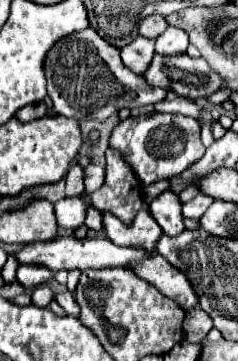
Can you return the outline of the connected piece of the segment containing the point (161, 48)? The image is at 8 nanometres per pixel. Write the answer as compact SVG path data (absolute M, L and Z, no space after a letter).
M168 26L166 32L160 38L156 38L156 52L164 56L186 52L186 48L188 48L188 34L176 26Z

